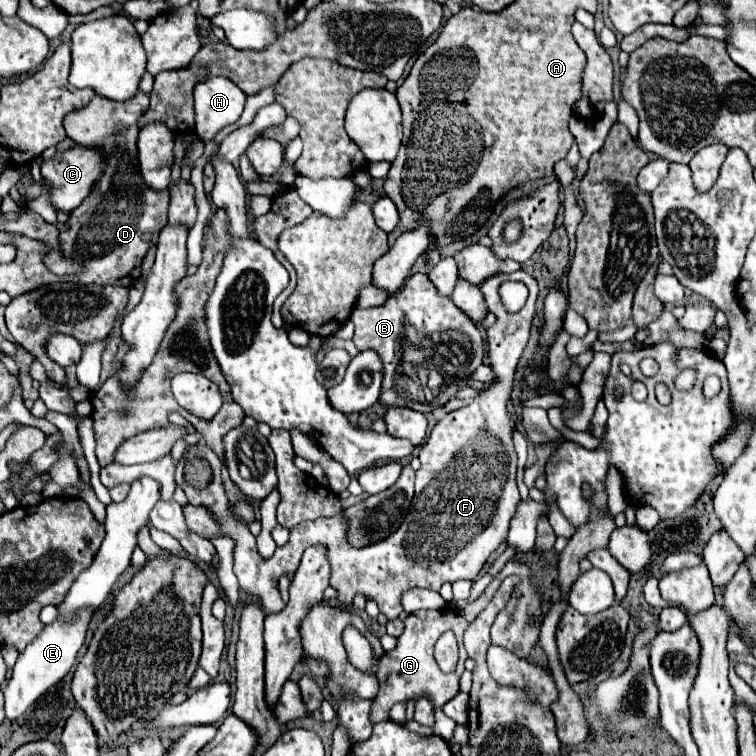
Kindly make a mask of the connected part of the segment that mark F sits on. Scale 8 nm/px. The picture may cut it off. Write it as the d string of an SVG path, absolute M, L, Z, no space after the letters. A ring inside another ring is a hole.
M499 274L493 276L489 280L485 280L481 284L481 292L483 298L487 302L489 312L493 312L497 316L497 322L487 330L487 348L489 348L489 360L491 360L491 368L497 374L497 380L491 384L489 390L483 390L481 396L477 396L473 400L473 404L447 414L441 422L435 424L431 436L427 438L427 442L421 446L419 452L419 460L421 460L421 468L417 470L417 480L415 480L415 498L413 498L413 508L409 510L409 516L401 522L401 528L397 528L395 534L389 534L385 540L379 540L377 544L369 544L365 548L353 548L347 542L347 524L345 524L345 516L337 514L333 518L319 518L315 522L301 522L297 526L291 528L291 538L283 548L277 548L277 552L271 558L261 558L257 554L255 548L255 538L253 534L247 530L245 524L241 524L241 520L237 520L237 516L233 514L231 506L229 506L229 498L225 494L223 488L223 478L221 478L221 470L223 470L223 462L221 458L207 446L207 444L199 444L193 452L197 456L205 456L211 458L211 468L213 468L213 480L207 488L197 490L191 484L187 484L181 478L181 464L179 468L179 480L181 480L181 488L185 490L189 504L193 506L205 506L215 522L221 526L221 534L227 538L235 540L235 548L233 548L233 572L239 578L239 586L241 590L245 590L247 594L253 594L257 598L261 598L263 610L269 616L269 612L281 612L285 607L283 598L279 594L277 588L277 580L285 574L289 578L293 578L297 566L299 566L299 558L303 556L307 546L325 546L329 550L329 562L331 562L331 586L335 590L339 590L339 600L343 604L353 604L353 596L357 592L361 592L365 598L375 600L379 604L379 610L391 620L397 618L403 608L401 608L401 592L409 590L409 588L431 588L435 592L439 592L439 588L445 582L455 582L455 580L475 580L477 574L481 572L481 568L485 566L487 558L491 552L495 552L499 548L499 544L507 538L509 532L509 520L515 514L515 506L521 500L519 498L519 490L517 490L517 482L515 482L515 474L517 474L517 454L513 450L513 430L515 430L515 418L517 414L513 412L513 416L509 416L507 412L507 402L511 400L511 386L513 386L513 376L515 376L515 368L517 362L527 346L530 337L531 322L533 322L533 314L535 314L535 300L537 300L537 282L533 276L529 274ZM507 280L519 280L529 288L529 296L525 306L515 312L509 314L499 298L499 286Z

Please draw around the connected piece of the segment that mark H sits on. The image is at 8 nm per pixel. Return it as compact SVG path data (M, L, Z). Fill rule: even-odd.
M211 78L195 86L195 132L209 142L221 128L239 120L245 94L227 78Z

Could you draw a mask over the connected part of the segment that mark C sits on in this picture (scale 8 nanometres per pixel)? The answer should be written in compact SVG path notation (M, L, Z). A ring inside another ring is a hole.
M75 146L69 152L57 152L53 158L49 158L47 162L41 164L41 178L45 184L49 184L51 188L45 190L41 184L33 184L27 188L25 192L25 202L33 202L37 200L41 194L49 194L49 202L57 212L71 212L75 210L91 192L93 182L101 176L103 172L103 156L101 152L93 150L93 148L83 148L83 146Z

